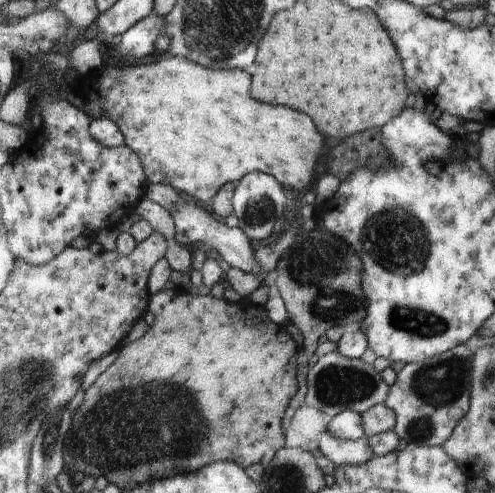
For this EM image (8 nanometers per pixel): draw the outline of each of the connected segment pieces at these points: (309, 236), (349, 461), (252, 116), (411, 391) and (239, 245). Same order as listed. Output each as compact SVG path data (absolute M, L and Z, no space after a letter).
M316 227L309 232L300 230L294 244L288 246L288 250L280 256L280 260L276 264L276 269L272 274L274 291L280 292L280 296L286 304L289 322L293 323L304 337L304 346L300 350L300 356L297 360L298 382L302 382L302 394L298 394L298 398L294 398L294 406L290 406L290 414L286 414L286 418L282 418L282 428L284 429L282 432L284 434L292 422L294 412L300 408L306 399L306 374L310 371L310 360L319 345L319 338L328 330L333 329L334 326L357 327L369 312L369 299L366 298L365 290L362 287L360 272L362 272L362 262L360 262L358 254L346 244L346 240L321 227Z
M326 430L322 432L319 441L320 452L335 466L360 466L360 464L366 464L370 458L374 458L374 452L370 450L370 444L365 435L354 441L340 440Z
M166 58L162 62L138 66L116 64L116 68L110 70L114 72L112 76L116 84L108 94L100 94L98 104L96 100L88 100L86 110L93 120L101 117L114 120L118 108L118 120L114 122L120 126L127 146L142 158L150 183L171 185L207 204L214 203L214 198L224 186L231 183L238 186L246 172L252 170L274 174L274 178L286 184L291 191L301 193L309 190L318 154L324 146L322 134L306 114L254 100L248 94L250 76L244 70L216 70L188 58Z
M462 344L420 364L410 363L397 367L397 380L389 387L384 404L396 416L393 432L403 445L412 442L430 447L445 445L454 426L469 410L472 362L472 352L466 348L466 344Z
M181 198L178 200L178 204L170 210L170 214L174 216L174 222L176 222L178 242L183 246L193 249L199 245L218 248L222 252L222 256L232 264L233 268L245 272L258 270L258 262L254 258L254 247L256 244L246 237L246 234L242 232L242 228L230 228L214 213L210 214L206 209L200 208L192 202L183 201Z

